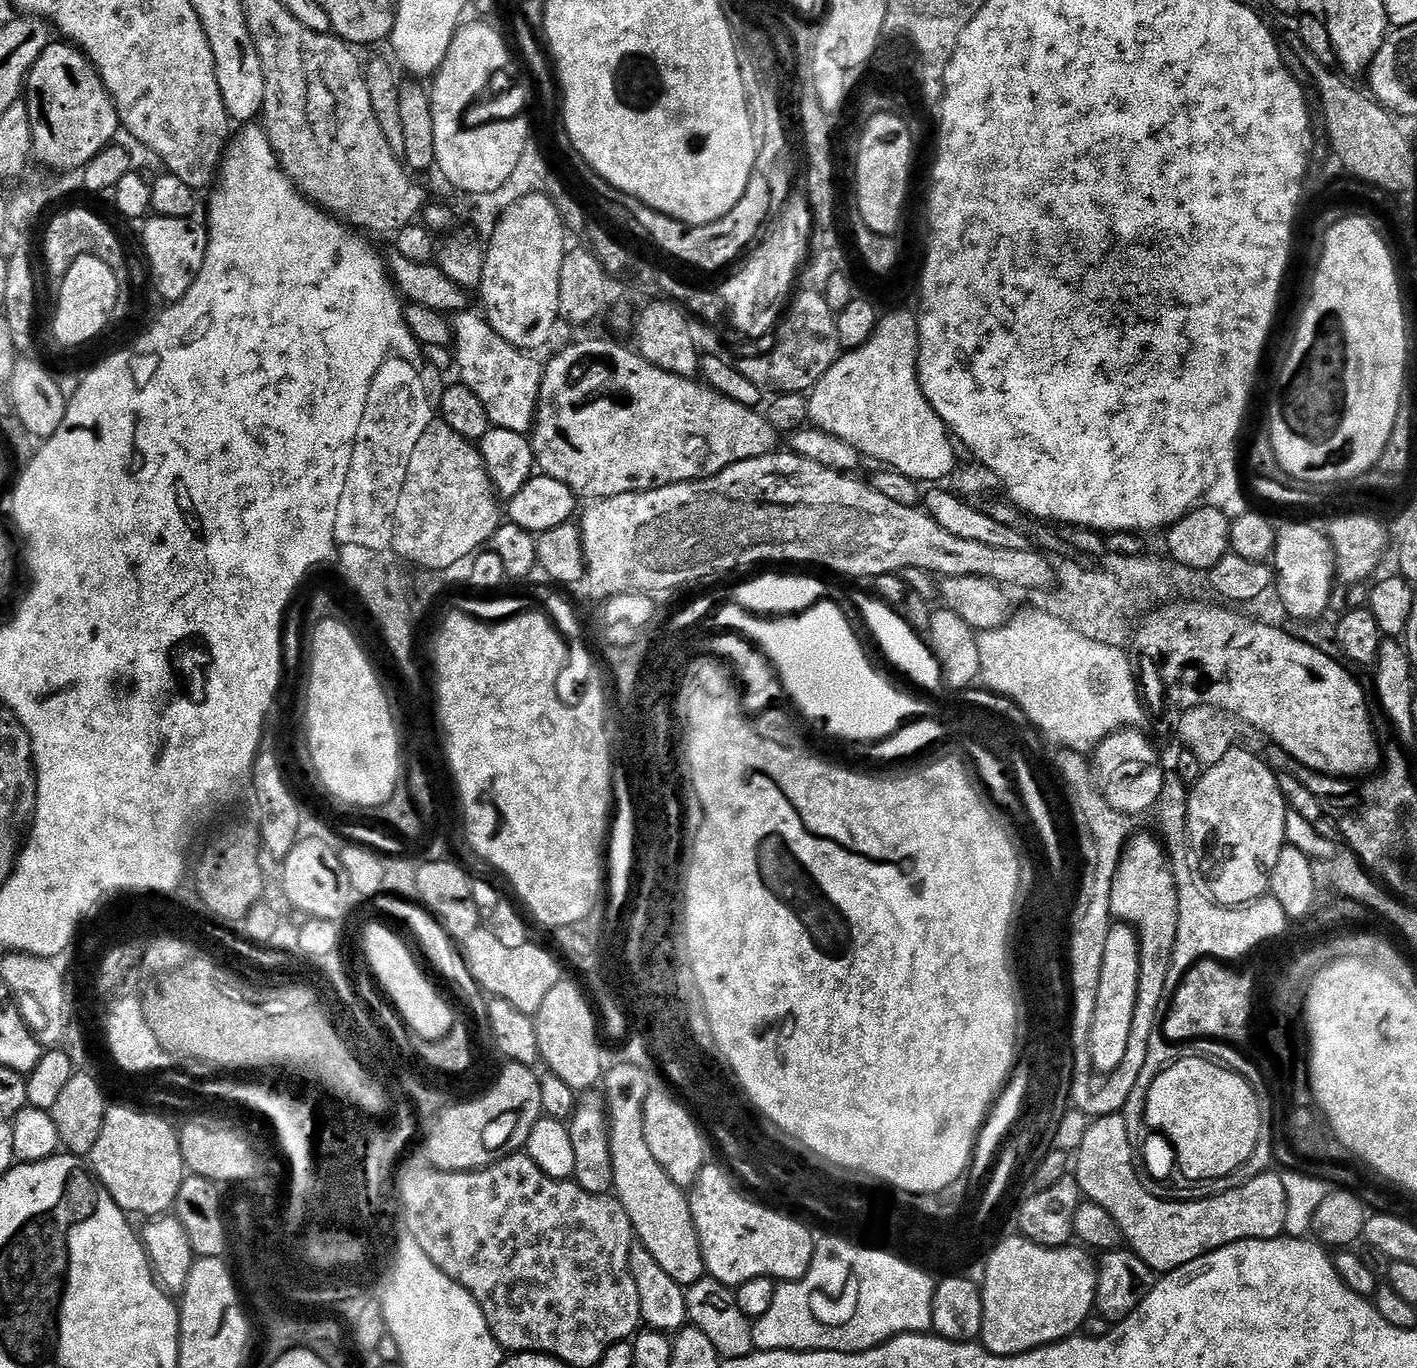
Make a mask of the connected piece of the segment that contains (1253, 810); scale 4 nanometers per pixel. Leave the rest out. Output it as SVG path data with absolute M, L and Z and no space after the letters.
M1233 746L1216 764L1203 769L1200 781L1188 794L1188 830L1199 851L1203 887L1208 896L1222 907L1242 908L1269 895L1278 854L1286 847L1286 814L1289 804L1279 790L1277 773L1272 773L1258 757L1240 746Z

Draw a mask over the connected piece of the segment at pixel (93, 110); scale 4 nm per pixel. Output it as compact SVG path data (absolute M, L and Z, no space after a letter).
M53 42L46 46L40 60L28 73L26 101L32 123L35 159L40 159L46 167L53 168L56 172L79 173L84 170L92 160L98 158L101 151L116 140L116 131L119 133L122 128L120 115L116 113L114 102L98 70L79 48L67 42Z

